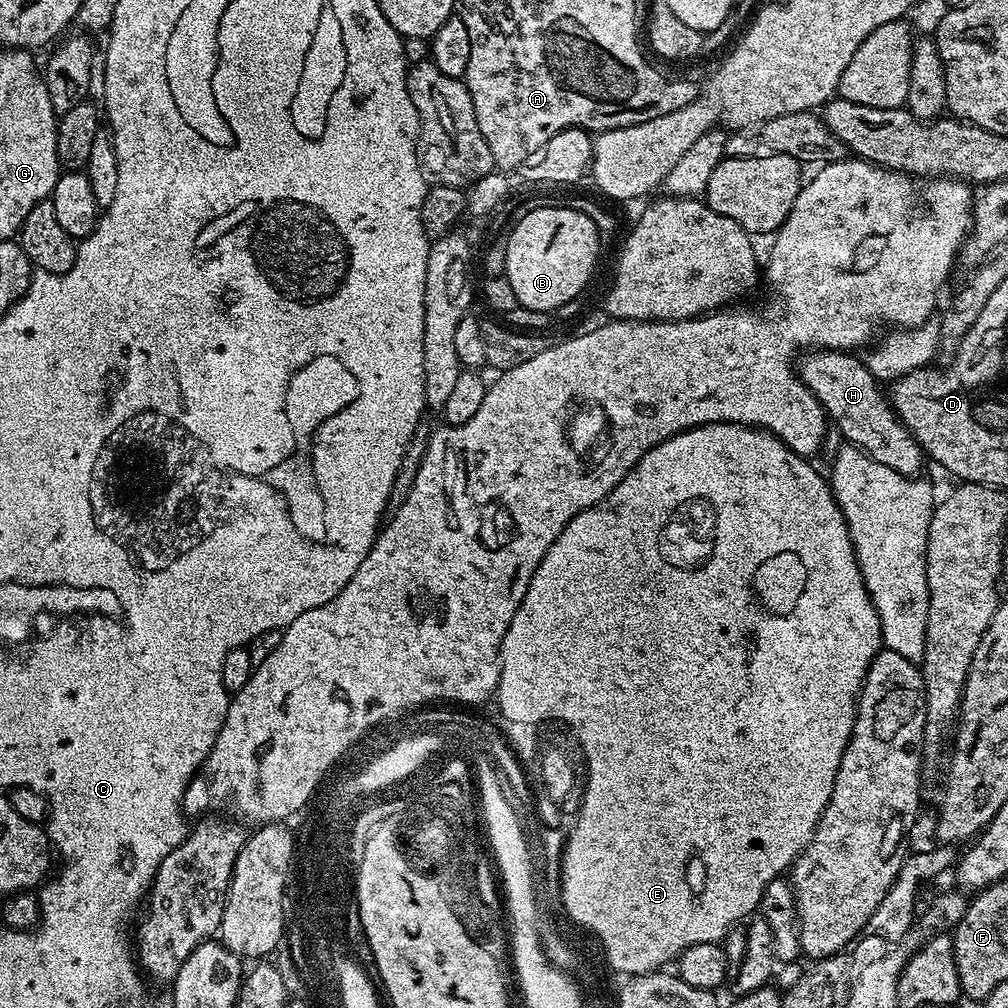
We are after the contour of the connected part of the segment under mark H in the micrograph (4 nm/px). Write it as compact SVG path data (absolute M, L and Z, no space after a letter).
M817 348L808 350L795 361L800 380L818 398L834 428L845 436L853 448L861 448L874 462L898 470L898 474L913 478L921 475L920 467L926 464L920 443L897 418L881 381L870 372L867 363L848 350Z

